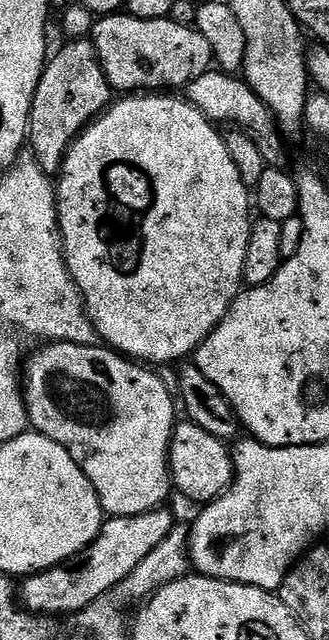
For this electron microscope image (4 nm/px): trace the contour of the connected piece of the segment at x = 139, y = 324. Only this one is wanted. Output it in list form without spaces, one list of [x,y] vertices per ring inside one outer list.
[[[146,92],[141,96],[122,96],[106,107],[70,145],[70,151],[62,162],[56,178],[58,200],[58,231],[62,233],[62,254],[70,270],[72,280],[82,293],[82,300],[90,323],[94,325],[99,339],[109,349],[142,364],[178,364],[195,353],[203,340],[224,320],[228,308],[243,289],[242,273],[244,256],[248,256],[248,240],[252,217],[252,194],[240,180],[232,156],[224,144],[222,134],[215,123],[210,122],[185,97],[173,98],[170,92]]]

